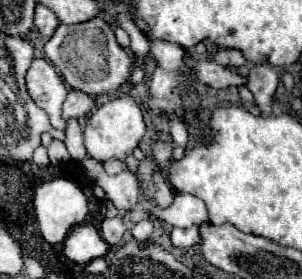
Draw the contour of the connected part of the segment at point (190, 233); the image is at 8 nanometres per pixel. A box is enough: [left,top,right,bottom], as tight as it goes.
[171,228,199,248]

